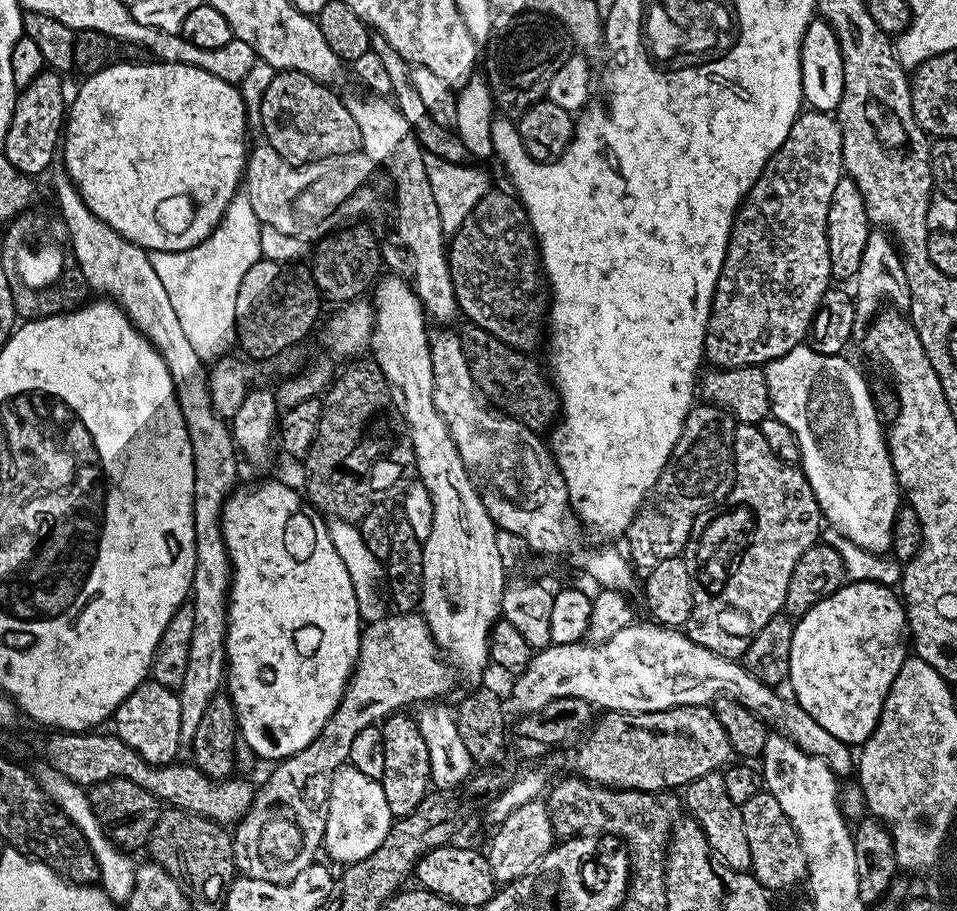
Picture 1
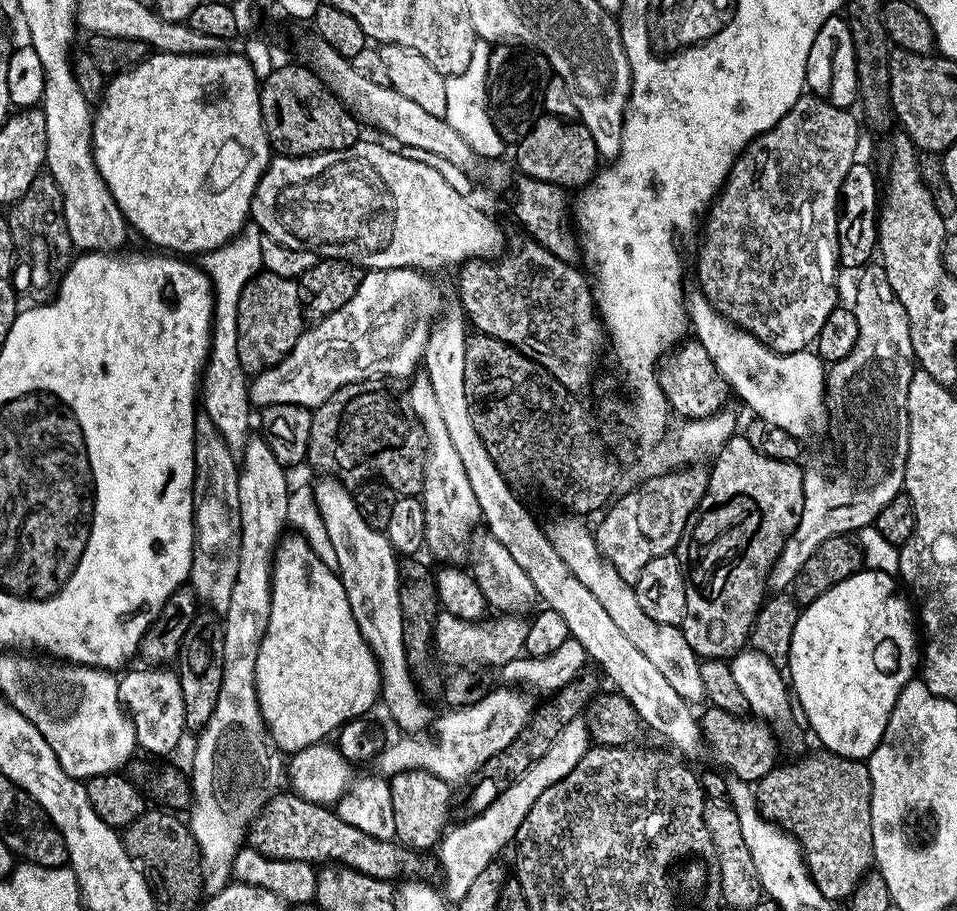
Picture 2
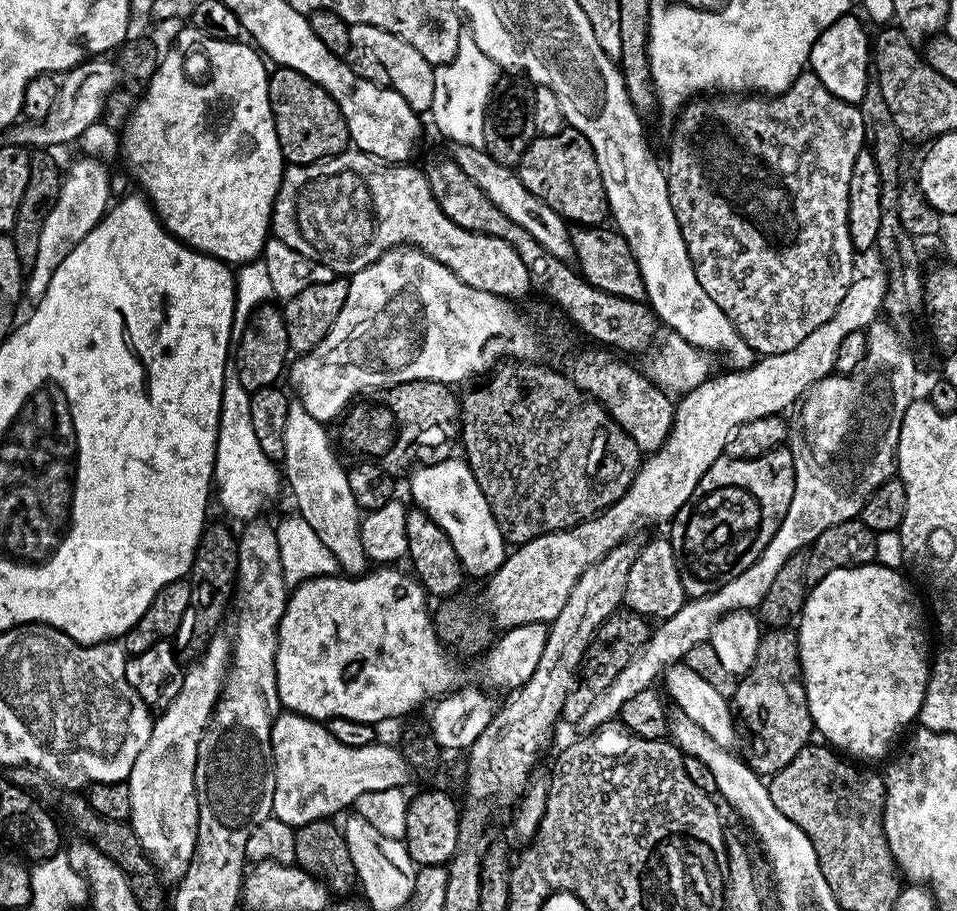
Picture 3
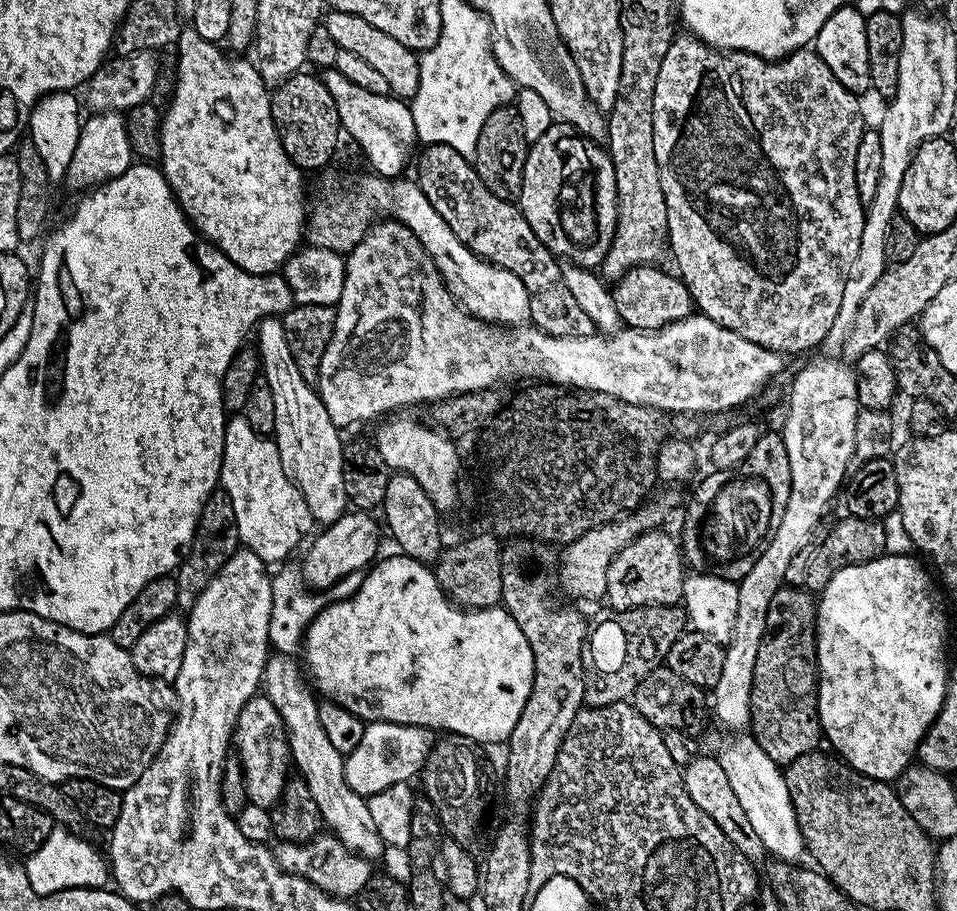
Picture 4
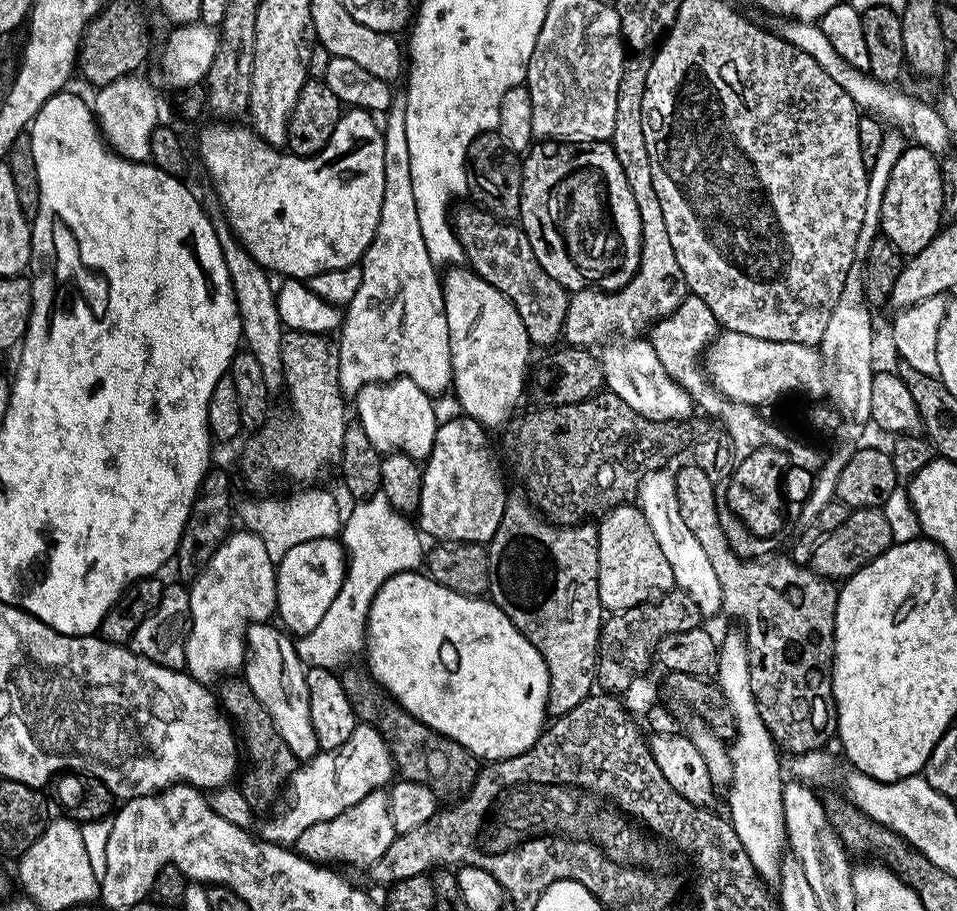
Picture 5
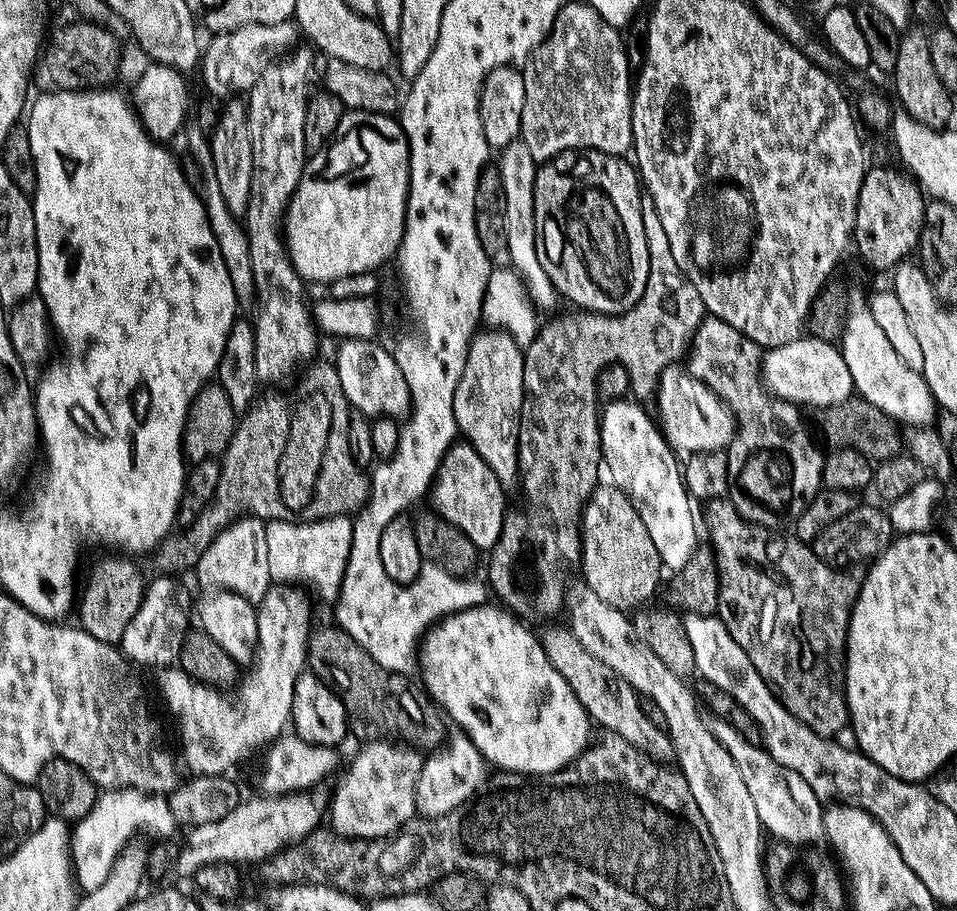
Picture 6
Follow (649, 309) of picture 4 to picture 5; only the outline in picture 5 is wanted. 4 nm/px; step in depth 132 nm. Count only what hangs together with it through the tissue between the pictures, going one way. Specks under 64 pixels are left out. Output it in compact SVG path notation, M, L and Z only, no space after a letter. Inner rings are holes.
M690 294L684 299L682 306L674 310L672 316L652 325L650 339L654 354L658 354L658 362L666 366L666 374L670 374L670 378L674 378L674 382L682 385L687 392L700 392L700 388L704 388L704 382L708 379L702 361L720 331L720 324L714 318L714 310L710 310L710 306L702 302L702 298Z

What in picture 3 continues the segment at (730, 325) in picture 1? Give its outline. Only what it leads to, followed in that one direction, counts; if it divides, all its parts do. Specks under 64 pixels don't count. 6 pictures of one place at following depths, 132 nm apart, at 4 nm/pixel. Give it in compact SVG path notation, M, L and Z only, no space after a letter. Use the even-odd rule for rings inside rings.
M811 70L801 72L800 77L796 79L785 92L773 95L771 98L712 99L716 98L689 99L688 103L685 104L683 108L679 109L678 115L675 117L675 119L677 118L676 125L673 126L672 137L668 140L668 164L666 160L666 175L668 178L668 197L670 198L670 206L674 208L674 218L678 220L678 226L682 232L682 238L686 242L686 250L690 254L690 262L694 266L694 274L698 278L698 282L702 282L702 290L706 290L706 294L710 294L710 298L714 298L714 302L726 314L726 318L730 320L732 325L736 327L741 338L751 346L753 353L759 354L760 356L782 354L786 350L794 350L798 346L798 342L802 342L802 338L814 334L814 330L818 330L818 326L822 326L822 322L826 322L826 318L830 318L834 314L834 310L838 310L838 302L842 302L842 298L846 298L846 290L853 282L854 271L852 272L852 256L854 257L854 249L850 242L850 230L848 229L848 191L850 190L850 170L854 170L854 158L858 158L858 154L866 144L864 139L862 114L857 105L848 104L844 100L834 98L834 94L830 94L830 90L826 90L826 86L822 86L822 82L818 82L818 78Z

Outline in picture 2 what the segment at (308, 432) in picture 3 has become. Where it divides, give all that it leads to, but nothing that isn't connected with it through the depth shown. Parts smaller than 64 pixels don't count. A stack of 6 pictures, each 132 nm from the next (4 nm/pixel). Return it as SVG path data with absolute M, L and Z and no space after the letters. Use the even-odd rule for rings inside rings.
M320 478L314 489L317 508L337 554L336 568L340 581L344 583L354 622L380 667L382 704L388 707L401 733L423 733L433 727L434 715L428 705L431 703L416 687L416 679L412 677L406 658L406 646L402 642L402 602L398 602L401 561L398 553L381 529L370 526L366 518L362 518L355 495L339 480Z

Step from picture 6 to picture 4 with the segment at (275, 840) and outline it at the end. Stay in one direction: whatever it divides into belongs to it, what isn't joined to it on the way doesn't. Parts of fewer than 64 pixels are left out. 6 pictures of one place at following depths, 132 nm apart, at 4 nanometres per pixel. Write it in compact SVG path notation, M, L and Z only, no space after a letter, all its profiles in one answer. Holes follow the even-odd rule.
M369 721L364 727L357 749L345 757L344 773L347 784L357 794L367 798L386 790L386 786L409 783L419 777L433 743L434 732L431 728Z

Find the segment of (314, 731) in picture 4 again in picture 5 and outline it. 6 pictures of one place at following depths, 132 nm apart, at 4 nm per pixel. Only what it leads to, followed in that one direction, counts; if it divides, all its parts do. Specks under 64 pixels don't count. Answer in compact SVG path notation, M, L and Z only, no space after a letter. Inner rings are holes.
M272 622L249 624L246 637L246 659L242 679L254 690L254 698L266 706L282 742L290 746L297 761L309 761L320 752L314 726L310 722L310 698L306 690L306 667L296 653L293 637ZM276 627L276 628L275 628Z

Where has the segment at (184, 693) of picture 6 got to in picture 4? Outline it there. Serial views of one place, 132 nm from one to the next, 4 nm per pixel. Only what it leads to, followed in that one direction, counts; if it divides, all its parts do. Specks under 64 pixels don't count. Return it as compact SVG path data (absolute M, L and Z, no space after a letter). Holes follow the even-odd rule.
M348 510L333 524L327 525L321 531L324 533L309 546L304 562L302 561L305 583L313 589L314 587L331 589L344 576L367 569L377 559L376 551L380 548L380 532L382 536L381 525L378 520L376 525L374 517L375 515L359 510Z

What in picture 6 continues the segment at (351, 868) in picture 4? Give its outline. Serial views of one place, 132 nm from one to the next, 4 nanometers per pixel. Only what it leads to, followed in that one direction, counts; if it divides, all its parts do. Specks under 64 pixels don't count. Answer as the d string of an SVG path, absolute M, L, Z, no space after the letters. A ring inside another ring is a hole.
M388 738L373 740L361 748L364 749L353 758L348 773L341 778L340 785L332 796L332 805L329 806L328 812L326 808L326 820L332 831L340 836L349 836L352 840L377 840L395 834L405 822L417 815L416 787L425 757L411 744L393 742Z

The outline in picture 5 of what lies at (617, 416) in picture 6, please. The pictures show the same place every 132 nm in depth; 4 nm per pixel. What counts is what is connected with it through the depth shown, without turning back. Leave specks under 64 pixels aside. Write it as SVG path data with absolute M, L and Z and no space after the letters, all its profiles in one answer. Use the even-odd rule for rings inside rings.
M668 470L646 473L640 484L638 507L646 522L650 522L650 530L654 530L654 538L662 554L666 554L666 562L670 562L670 570L674 570L675 587L694 598L701 617L714 615L723 606L724 600L726 604L726 588L718 574L714 574L714 566L710 566L710 556L702 550L702 542L698 542L698 538L690 534L690 526L682 522L675 475Z

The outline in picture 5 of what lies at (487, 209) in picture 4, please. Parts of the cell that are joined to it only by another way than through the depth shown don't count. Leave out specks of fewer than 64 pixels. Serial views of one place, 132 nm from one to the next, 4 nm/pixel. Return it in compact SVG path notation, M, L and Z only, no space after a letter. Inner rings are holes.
M479 206L471 207L457 207L451 217L467 267L490 282L490 286L506 294L518 310L518 318L522 318L522 326L526 326L526 334L533 345L552 344L556 339L559 341L568 309L568 289L554 282L554 278L542 270L523 228L512 222L497 220Z

